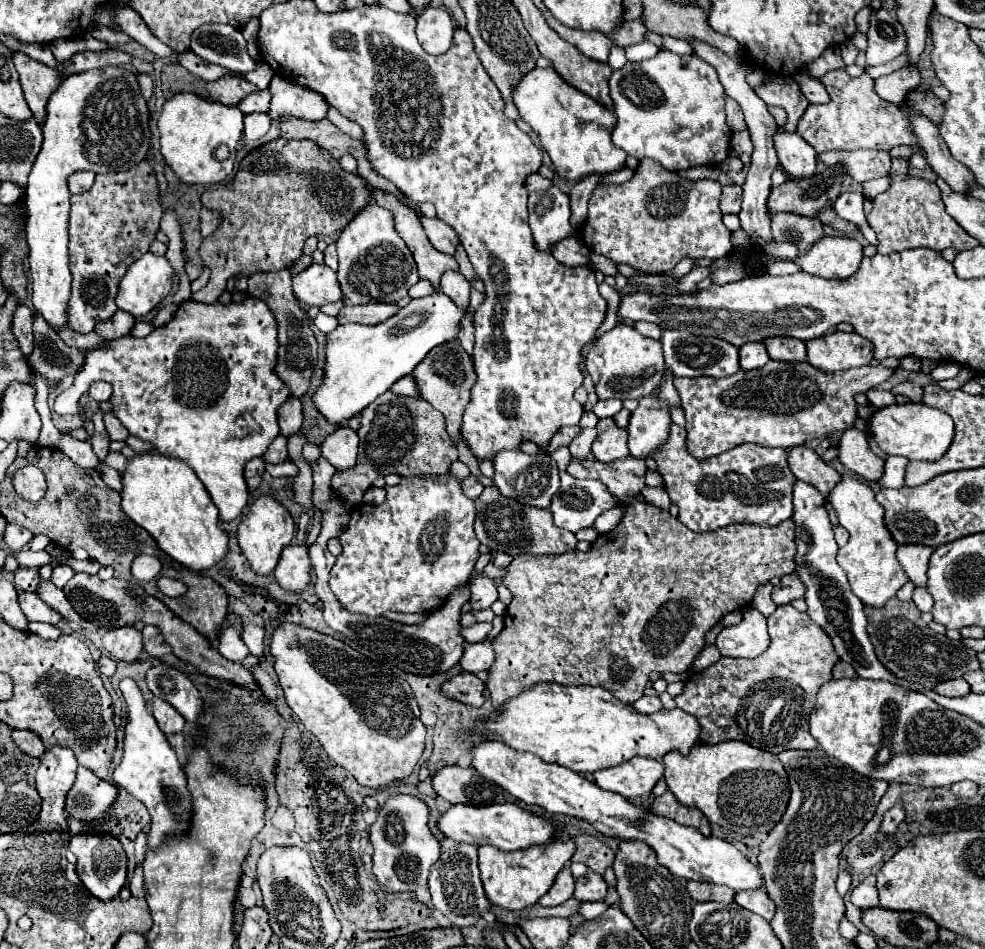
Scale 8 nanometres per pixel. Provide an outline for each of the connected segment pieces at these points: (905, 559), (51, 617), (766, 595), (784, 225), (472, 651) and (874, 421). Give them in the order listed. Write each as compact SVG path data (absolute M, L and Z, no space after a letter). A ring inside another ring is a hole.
M901 544L897 550L897 560L901 562L903 570L907 572L909 580L915 586L927 584L927 564L929 556L933 552L933 546L923 546L923 544Z
M21 592L19 594L19 604L21 604L23 614L29 620L51 625L56 625L61 620L61 616L53 608L49 608L35 592Z
M765 584L765 586L761 586L761 588L757 590L757 594L753 596L751 606L757 608L763 616L773 614L773 610L775 610L775 604L773 604L773 600L771 600L771 592L773 592L773 586L771 586L771 584Z
M785 212L771 216L771 228L773 228L773 238L775 240L791 242L801 252L811 248L825 234L823 232L825 226L817 218L785 214Z
M491 642L465 644L465 652L461 656L459 666L469 674L481 674L491 668L493 658L495 658L495 650L491 648Z
M893 404L877 410L869 418L869 432L877 446L885 454L903 456L907 460L939 460L953 442L953 420L943 410L931 408L927 404Z

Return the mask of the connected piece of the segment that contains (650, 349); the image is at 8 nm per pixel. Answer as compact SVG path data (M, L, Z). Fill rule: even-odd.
M619 322L613 330L597 338L597 342L587 352L585 368L593 378L599 400L607 400L607 398L617 398L617 400L637 398L639 400L643 396L649 396L661 384L665 376L665 360L663 360L661 342L637 334L631 326L623 322Z

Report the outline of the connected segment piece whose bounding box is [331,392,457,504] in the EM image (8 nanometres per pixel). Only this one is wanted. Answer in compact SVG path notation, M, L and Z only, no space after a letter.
M391 392L381 394L373 404L361 412L359 456L357 466L337 470L331 486L347 504L361 504L363 492L371 488L377 478L387 474L415 476L415 474L445 474L457 460L457 446L445 430L445 418L439 410L429 406L423 398L397 396Z

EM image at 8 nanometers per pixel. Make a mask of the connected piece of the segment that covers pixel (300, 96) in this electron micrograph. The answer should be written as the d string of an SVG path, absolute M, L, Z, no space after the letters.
M275 74L271 84L271 102L269 102L269 118L285 118L285 116L295 116L295 118L305 118L305 120L321 120L325 118L325 98L321 94L297 86L295 82L289 82L287 78L281 78L281 74Z

